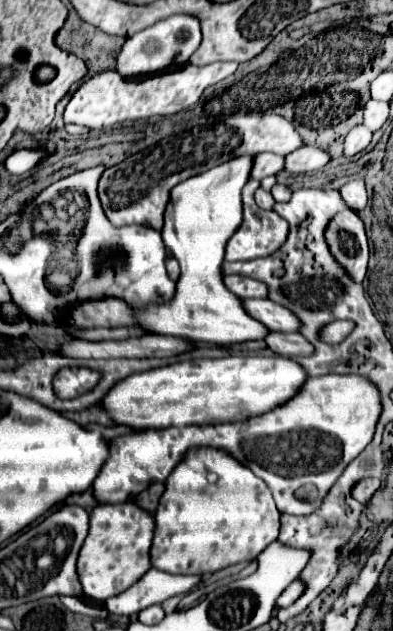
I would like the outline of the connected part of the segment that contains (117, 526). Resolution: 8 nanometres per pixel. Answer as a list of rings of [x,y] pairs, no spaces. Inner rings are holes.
[[[137,503],[97,505],[91,513],[89,535],[81,547],[77,573],[83,585],[83,593],[95,601],[107,601],[129,589],[151,569],[151,541],[155,533],[155,519],[143,511]]]

